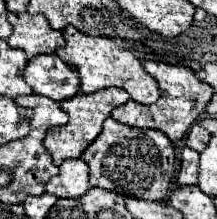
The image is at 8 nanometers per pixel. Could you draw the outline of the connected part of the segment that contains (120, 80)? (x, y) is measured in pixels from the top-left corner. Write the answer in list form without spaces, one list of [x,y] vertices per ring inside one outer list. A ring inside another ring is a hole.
[[[69,26],[67,30],[63,30],[63,38],[65,38],[65,46],[57,50],[57,56],[69,64],[71,68],[75,68],[79,72],[79,78],[81,78],[81,86],[79,86],[79,92],[81,94],[91,94],[91,92],[97,92],[101,88],[107,88],[107,86],[119,86],[123,90],[129,92],[131,100],[139,102],[139,104],[153,104],[157,102],[159,98],[159,84],[153,76],[149,76],[143,68],[143,64],[137,60],[137,56],[127,50],[127,48],[121,48],[115,40],[111,38],[89,38],[87,34],[79,32],[77,28]]]

